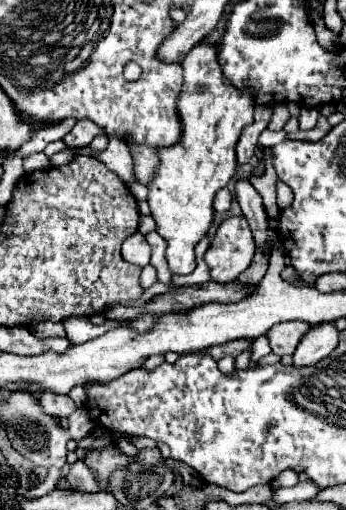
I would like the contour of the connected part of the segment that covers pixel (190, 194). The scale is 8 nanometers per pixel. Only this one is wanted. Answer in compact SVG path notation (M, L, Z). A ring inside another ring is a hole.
M199 43L183 59L183 91L179 95L179 113L183 119L183 143L179 147L159 149L161 165L149 185L151 215L157 221L157 233L167 239L167 263L173 275L189 275L195 269L195 245L209 231L213 221L213 197L235 175L235 145L241 131L251 125L255 95L249 89L229 85L221 73L217 45Z

